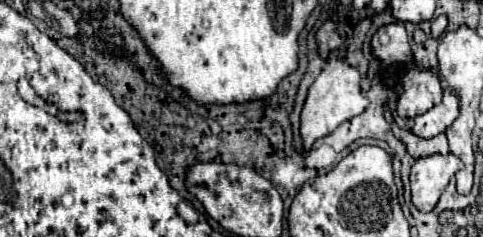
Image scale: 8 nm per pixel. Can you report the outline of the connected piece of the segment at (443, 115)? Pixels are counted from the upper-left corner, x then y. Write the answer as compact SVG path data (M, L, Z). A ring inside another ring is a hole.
M449 87L443 89L443 101L439 105L435 105L433 109L429 109L423 115L417 115L413 119L413 133L419 137L435 137L439 133L443 133L459 115L459 99L457 93Z

